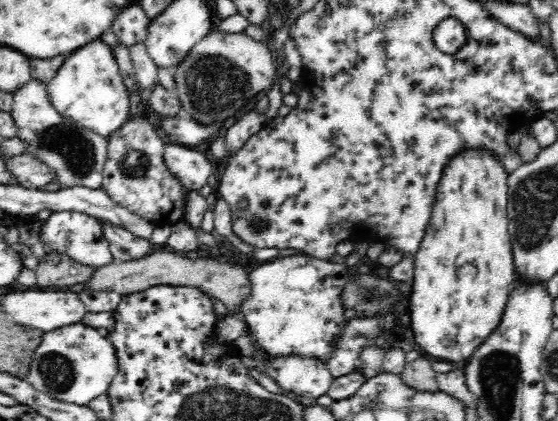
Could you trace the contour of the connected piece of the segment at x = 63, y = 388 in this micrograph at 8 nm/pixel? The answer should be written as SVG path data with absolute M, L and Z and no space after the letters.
M82 323L45 332L29 366L25 379L33 388L55 400L77 405L89 404L107 393L118 373L117 352L113 343L95 328Z

